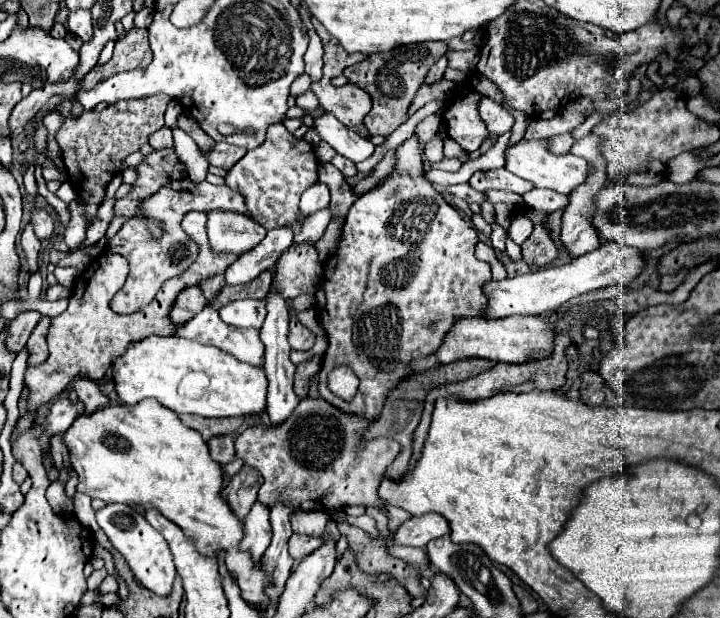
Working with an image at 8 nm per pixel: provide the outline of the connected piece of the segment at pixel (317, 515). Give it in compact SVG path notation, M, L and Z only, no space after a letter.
M314 510L314 512L296 512L290 516L290 524L292 530L296 534L306 534L306 536L324 536L324 528L328 522L328 514L322 510Z

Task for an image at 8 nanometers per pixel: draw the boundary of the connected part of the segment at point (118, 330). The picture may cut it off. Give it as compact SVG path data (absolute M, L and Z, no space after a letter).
M200 212L186 214L186 218L182 220L182 228L186 234L190 234L190 238L194 238L194 242L198 242L198 258L182 274L166 280L162 284L162 288L158 290L158 294L154 296L154 300L146 308L134 312L132 316L126 316L126 314L120 316L110 308L110 300L122 288L122 284L128 276L126 258L122 258L120 254L102 252L90 262L90 266L74 282L66 312L62 312L60 316L56 316L50 322L50 330L48 330L50 356L48 356L48 360L38 366L28 366L28 370L26 370L24 384L28 388L28 412L18 418L14 432L10 436L12 442L16 442L18 436L24 434L28 430L28 426L34 424L36 410L42 404L58 398L58 394L72 382L74 376L84 376L84 378L98 382L110 368L110 362L116 358L116 354L122 354L122 350L126 350L126 346L130 342L138 342L150 334L160 334L160 336L174 334L174 324L172 324L168 312L170 312L170 306L176 300L178 292L186 286L198 284L200 280L204 280L212 274L222 274L226 270L226 266L230 266L238 258L236 254L214 254L208 246L204 226L206 226L206 214L200 214Z

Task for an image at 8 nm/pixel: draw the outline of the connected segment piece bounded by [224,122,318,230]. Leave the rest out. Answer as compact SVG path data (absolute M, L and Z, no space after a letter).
M282 122L270 126L266 140L254 150L246 152L244 158L226 174L226 186L244 196L250 216L260 222L266 230L278 226L294 226L298 222L298 202L306 188L318 182L318 158L314 146L306 140L294 138Z

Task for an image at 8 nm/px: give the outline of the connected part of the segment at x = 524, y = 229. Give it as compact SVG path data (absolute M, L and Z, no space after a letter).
M524 216L514 218L512 224L510 224L510 230L508 230L510 238L512 238L516 244L522 244L522 242L530 236L530 232L532 232L532 222L528 222Z

